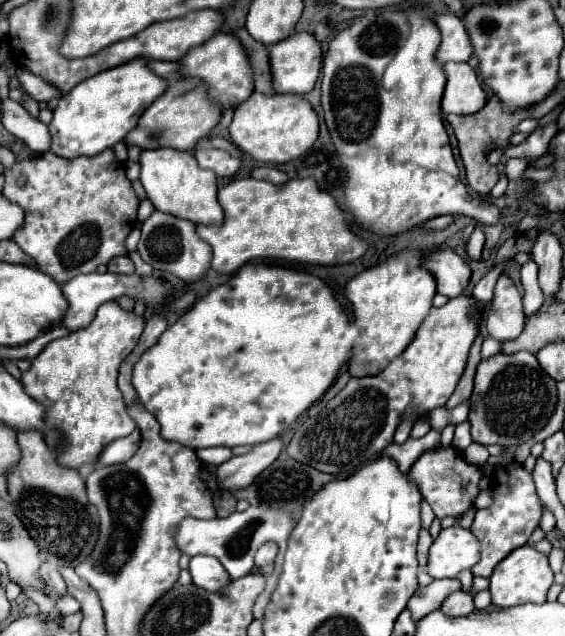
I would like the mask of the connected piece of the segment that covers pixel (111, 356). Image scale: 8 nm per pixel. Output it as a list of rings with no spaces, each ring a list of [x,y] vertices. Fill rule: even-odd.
[[[118,301],[100,305],[92,323],[80,331],[74,331],[62,339],[56,339],[44,347],[44,351],[32,361],[32,367],[22,373],[22,385],[26,393],[38,403],[46,405],[46,437],[58,437],[58,431],[66,437],[64,453],[58,453],[58,463],[70,469],[78,469],[84,463],[96,463],[100,451],[114,439],[126,437],[136,429],[136,423],[126,413],[126,403],[118,389],[118,365],[136,347],[138,337],[144,331],[144,319],[134,311],[126,311]]]

